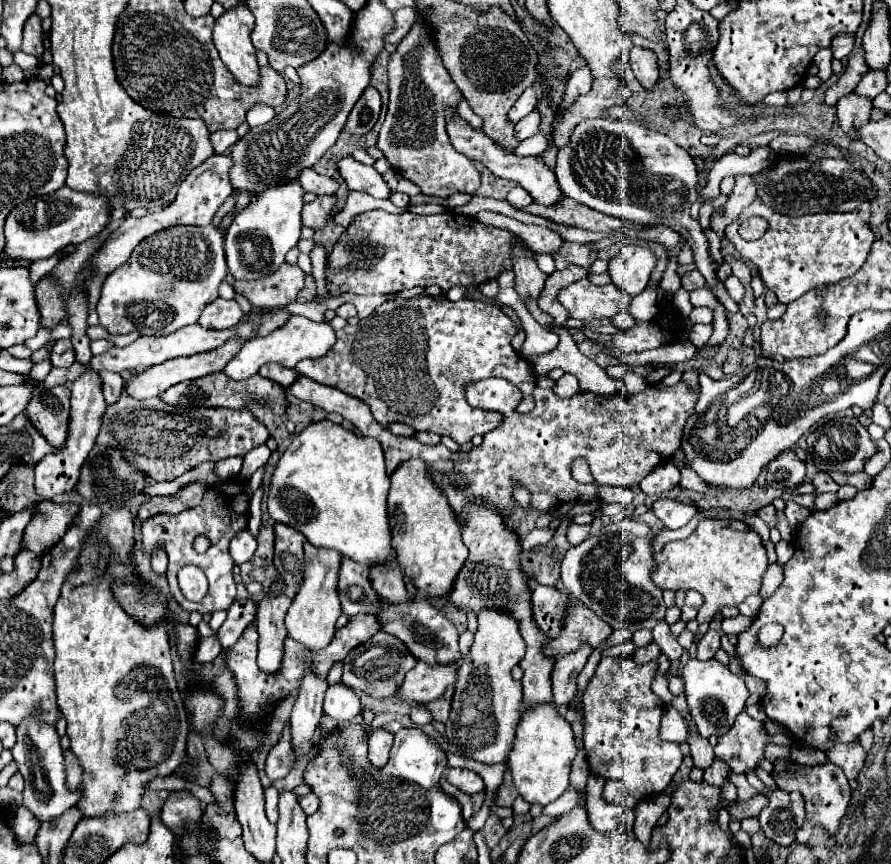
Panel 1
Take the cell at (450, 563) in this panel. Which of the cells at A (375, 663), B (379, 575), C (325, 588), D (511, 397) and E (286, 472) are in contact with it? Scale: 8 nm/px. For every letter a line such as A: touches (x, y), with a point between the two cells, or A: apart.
A: apart
B: touches (401, 569)
C: apart
D: touches (432, 479)
E: touches (389, 518)

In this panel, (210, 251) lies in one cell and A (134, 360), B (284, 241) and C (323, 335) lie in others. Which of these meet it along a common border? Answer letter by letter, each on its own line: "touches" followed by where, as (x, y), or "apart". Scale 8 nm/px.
A: touches (169, 333)
B: touches (224, 253)
C: apart

